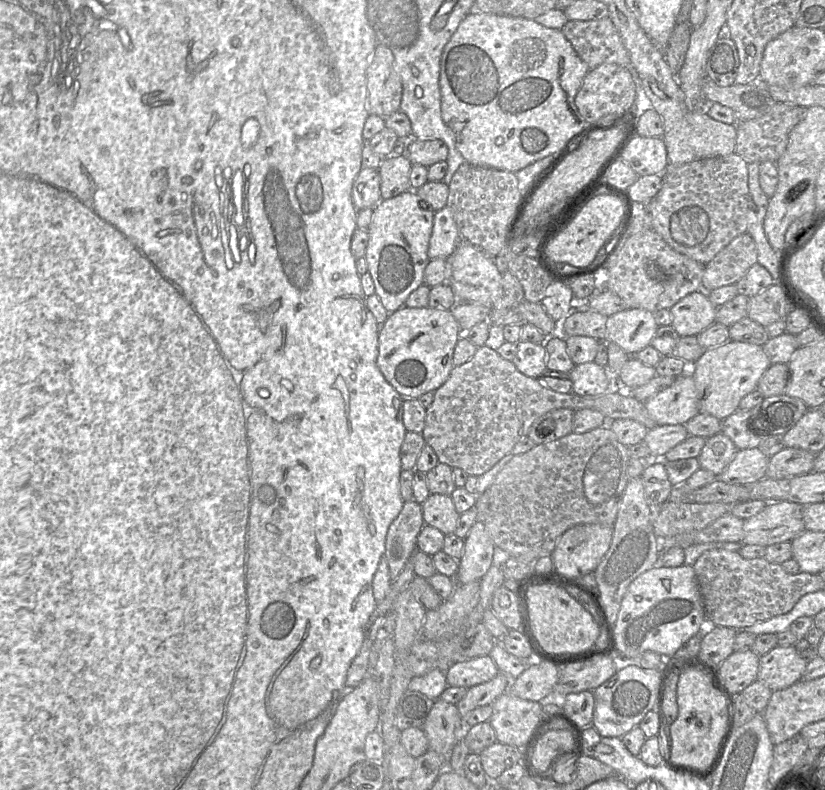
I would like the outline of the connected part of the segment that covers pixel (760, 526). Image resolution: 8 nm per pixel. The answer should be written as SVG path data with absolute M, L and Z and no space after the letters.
M790 501L766 503L764 509L759 513L744 519L742 544L754 544L766 547L775 543L791 542L796 536L806 530L803 521L802 505Z

